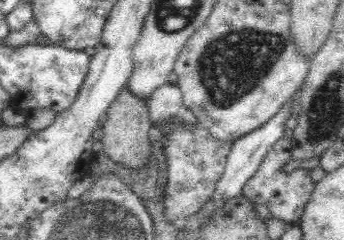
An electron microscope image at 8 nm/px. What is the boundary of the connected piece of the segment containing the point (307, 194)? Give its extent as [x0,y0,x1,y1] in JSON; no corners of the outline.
[242,137,315,224]

